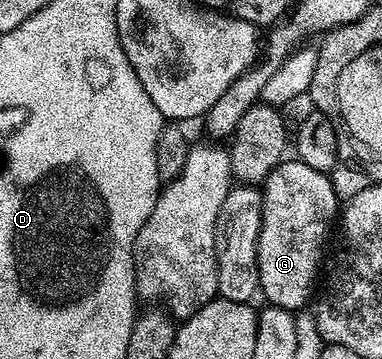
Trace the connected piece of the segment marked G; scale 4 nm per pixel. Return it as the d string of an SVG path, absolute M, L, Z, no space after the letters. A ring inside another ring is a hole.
M285 159L262 183L262 196L264 210L256 252L260 293L269 306L303 310L316 285L316 272L324 257L332 220L338 217L338 198L331 176L306 167L306 163L298 159Z

